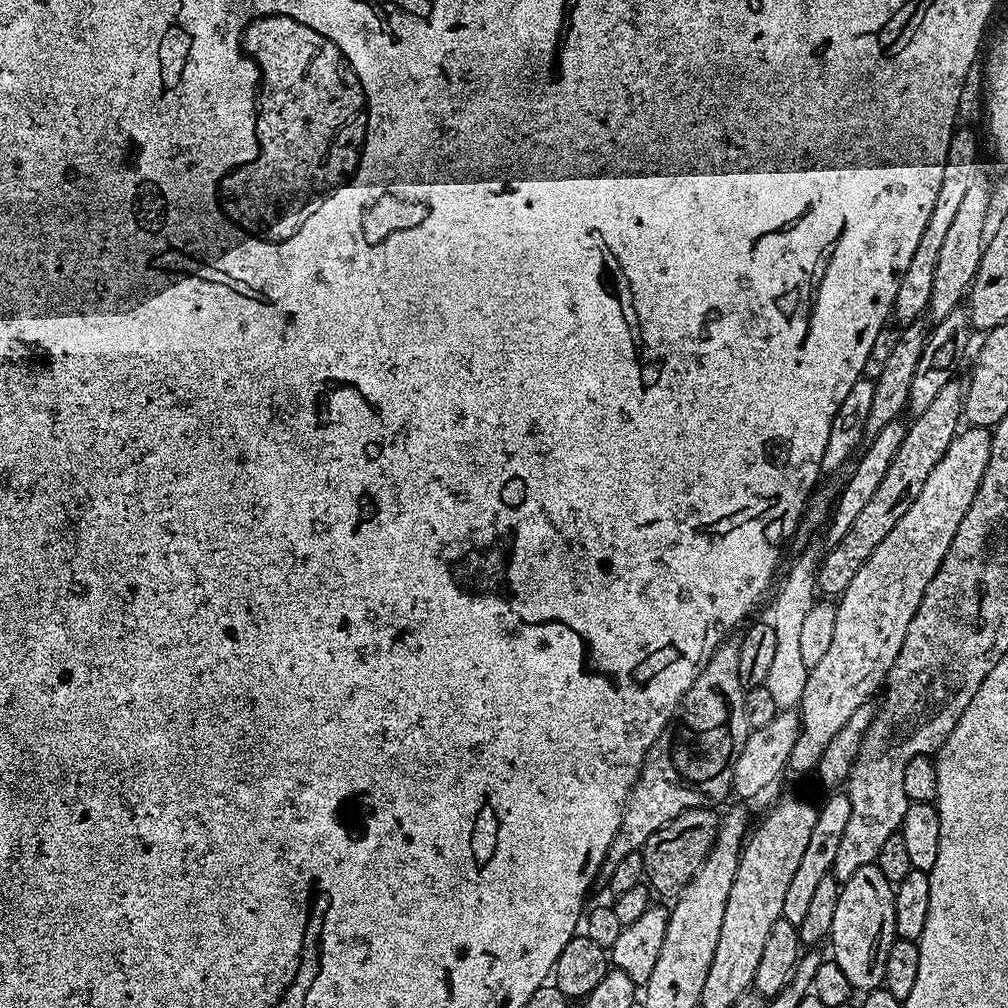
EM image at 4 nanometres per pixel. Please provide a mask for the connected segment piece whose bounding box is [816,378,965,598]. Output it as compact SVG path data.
M959 379L946 382L938 398L930 402L930 407L922 410L922 414L915 416L908 424L906 438L902 438L902 446L898 446L898 454L894 454L894 462L890 462L890 467L886 469L886 475L882 477L877 492L870 497L870 503L861 509L857 520L853 521L842 541L827 549L817 567L817 589L825 597L838 598L844 594L854 580L854 575L858 574L858 570L865 564L866 558L874 552L878 543L890 534L890 530L897 525L903 514L910 510L914 498L918 498L922 485L926 483L930 470L934 470L934 466L942 462L946 450L950 450L950 442L954 442L961 427L964 389L965 385L961 381L959 384Z

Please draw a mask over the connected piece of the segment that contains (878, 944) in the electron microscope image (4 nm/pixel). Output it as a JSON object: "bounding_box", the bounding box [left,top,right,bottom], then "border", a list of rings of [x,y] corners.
{"bounding_box":[830,864,898,994],"border":[[[876,864],[854,870],[854,874],[839,885],[839,890],[830,935],[830,956],[838,966],[842,966],[842,974],[850,978],[853,990],[860,991],[861,988],[861,993],[867,994],[883,985],[886,957],[890,954],[890,946],[898,938],[894,926],[896,890]]]}

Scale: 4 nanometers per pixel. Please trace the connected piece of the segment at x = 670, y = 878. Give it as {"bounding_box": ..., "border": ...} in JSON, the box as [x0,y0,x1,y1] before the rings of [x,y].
{"bounding_box":[642,807,718,898],"border":[[[711,807],[691,808],[678,814],[678,818],[674,818],[666,826],[662,826],[662,830],[650,834],[650,838],[644,843],[642,851],[644,854],[644,876],[653,893],[660,895],[661,892],[662,895],[669,896],[669,898],[675,897],[694,878],[698,866],[702,866],[706,854],[710,854],[710,850],[714,846],[718,816],[712,811]]]}

